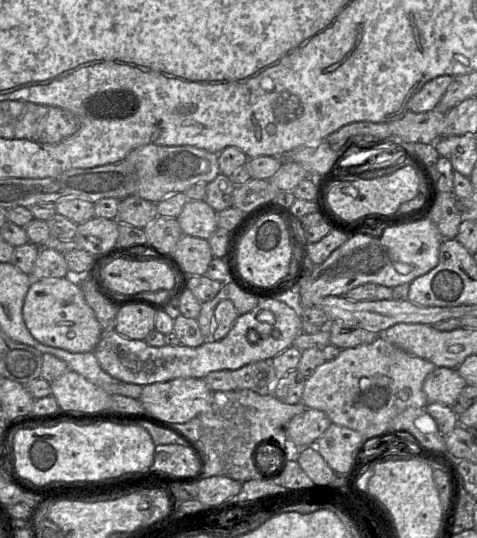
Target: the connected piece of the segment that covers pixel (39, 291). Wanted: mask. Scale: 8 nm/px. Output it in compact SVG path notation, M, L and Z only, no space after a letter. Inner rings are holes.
M72 275L33 280L22 313L28 330L37 341L69 352L94 351L103 334L94 311L84 298L79 278Z

